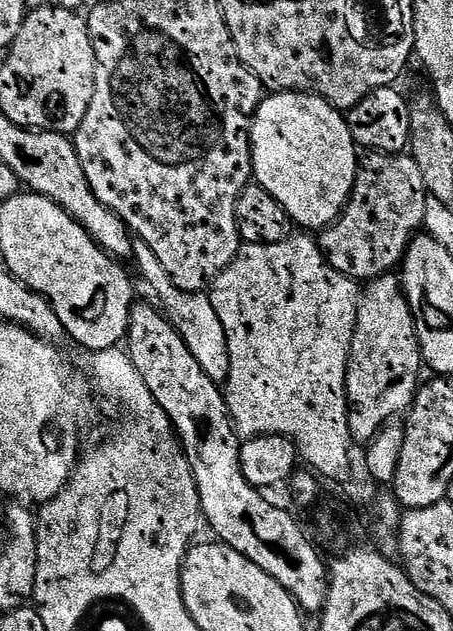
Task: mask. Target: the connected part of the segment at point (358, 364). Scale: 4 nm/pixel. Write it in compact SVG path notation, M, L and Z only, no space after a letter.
M391 272L383 276L383 278L375 278L361 291L360 301L358 304L358 319L356 320L356 328L352 336L352 344L350 345L350 363L348 364L348 372L346 373L346 401L350 408L350 436L355 443L363 442L369 444L374 441L379 433L389 423L393 423L398 418L397 414L405 415L413 406L415 398L418 396L420 389L420 381L418 377L424 371L424 363L422 361L422 344L420 335L416 327L414 327L414 313L410 310L410 301L406 299L406 291L402 289L402 279L397 273Z

